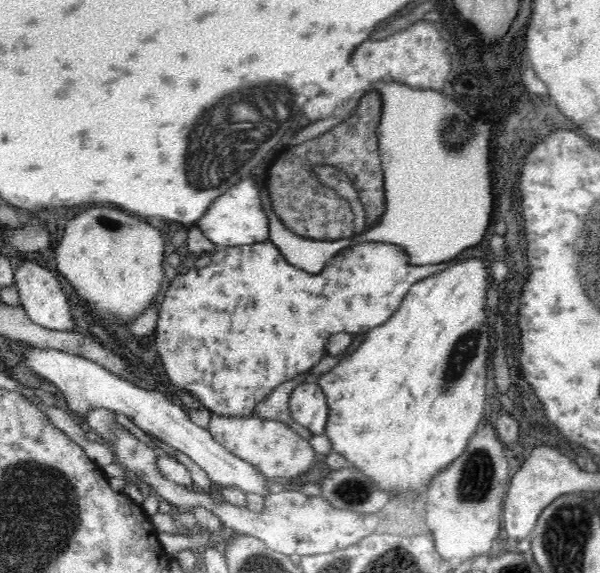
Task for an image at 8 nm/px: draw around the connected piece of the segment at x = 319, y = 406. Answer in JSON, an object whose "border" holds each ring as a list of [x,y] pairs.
{"border":[[[304,383],[297,386],[289,400],[290,416],[294,421],[302,424],[313,432],[325,432],[328,420],[328,403],[326,393],[318,383]]]}

